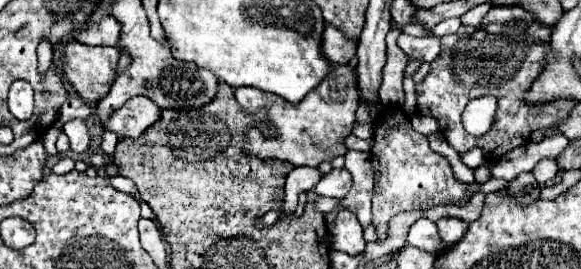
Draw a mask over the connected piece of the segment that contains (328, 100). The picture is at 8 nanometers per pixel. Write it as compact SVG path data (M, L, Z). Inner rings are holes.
M336 66L336 70L328 74L328 78L324 78L324 82L316 86L316 90L308 92L304 100L298 102L296 106L252 87L235 89L235 98L246 114L256 114L264 110L268 114L268 124L274 130L274 136L266 136L260 128L248 129L246 134L248 144L244 152L254 154L258 158L276 158L286 160L294 166L316 168L322 160L332 160L334 156L346 152L342 138L346 138L354 128L354 114L358 108L358 86L356 74L352 72L350 66ZM324 150L328 150L328 154Z

